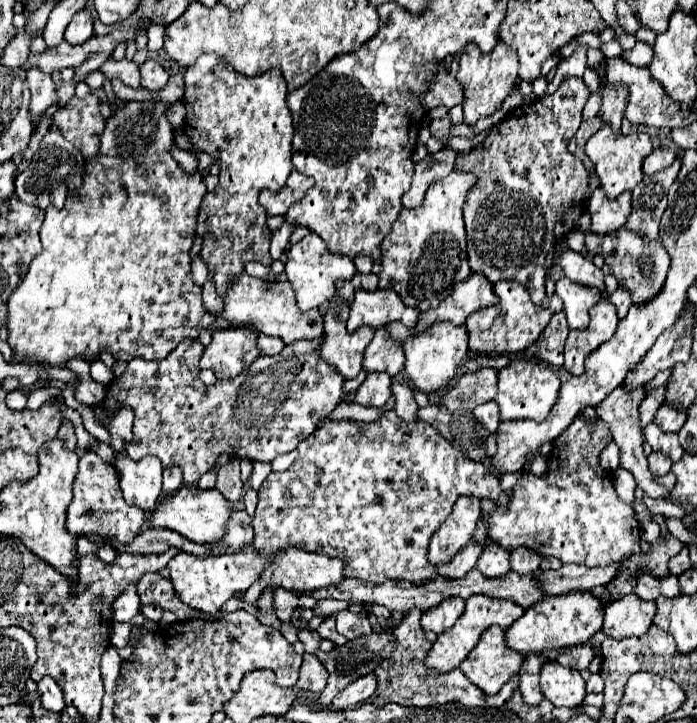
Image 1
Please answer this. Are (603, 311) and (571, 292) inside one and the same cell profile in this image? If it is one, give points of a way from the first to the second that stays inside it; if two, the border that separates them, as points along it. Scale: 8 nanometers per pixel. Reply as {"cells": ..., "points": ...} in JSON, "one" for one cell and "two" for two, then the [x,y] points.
{"cells":"two","points":[[570,330],[586,329],[590,323],[590,310],[597,303],[599,303],[599,301],[602,298]]}

